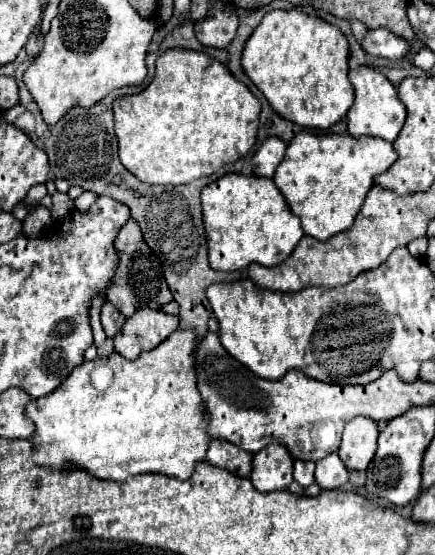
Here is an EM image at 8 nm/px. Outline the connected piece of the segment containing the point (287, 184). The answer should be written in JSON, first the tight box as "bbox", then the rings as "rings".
{"bbox":[275,133,397,239],"rings":[[[299,133],[291,139],[283,161],[275,171],[275,185],[283,193],[289,209],[301,219],[301,227],[315,239],[329,239],[349,229],[359,213],[375,175],[387,171],[397,161],[389,141],[339,133]]]}

